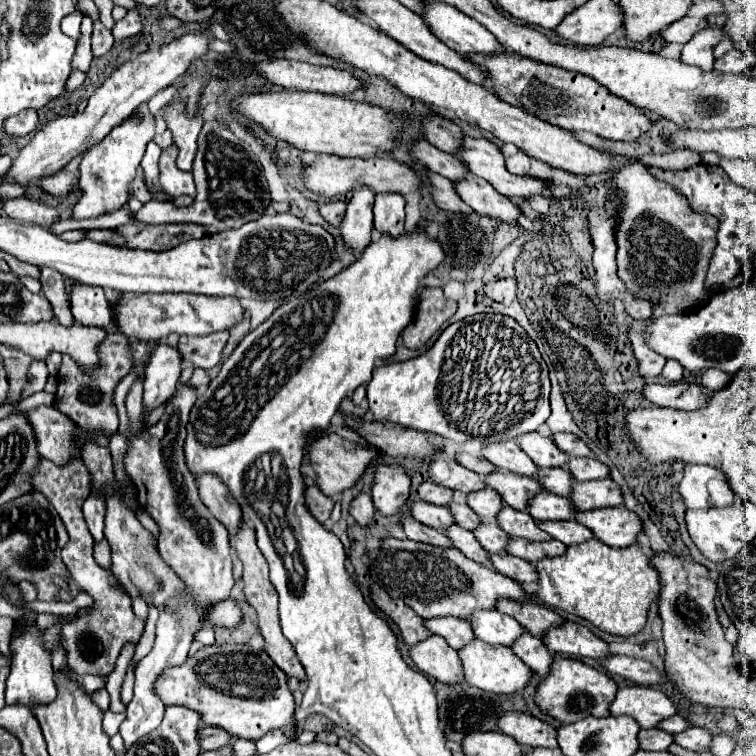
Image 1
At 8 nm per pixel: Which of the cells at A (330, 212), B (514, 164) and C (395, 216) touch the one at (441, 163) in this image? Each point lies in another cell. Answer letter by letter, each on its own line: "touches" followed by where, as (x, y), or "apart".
A: apart
B: apart
C: apart

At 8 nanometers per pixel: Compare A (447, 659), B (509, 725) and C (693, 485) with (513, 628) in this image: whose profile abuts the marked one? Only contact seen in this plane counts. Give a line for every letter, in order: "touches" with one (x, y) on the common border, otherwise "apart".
A: apart
B: apart
C: apart

